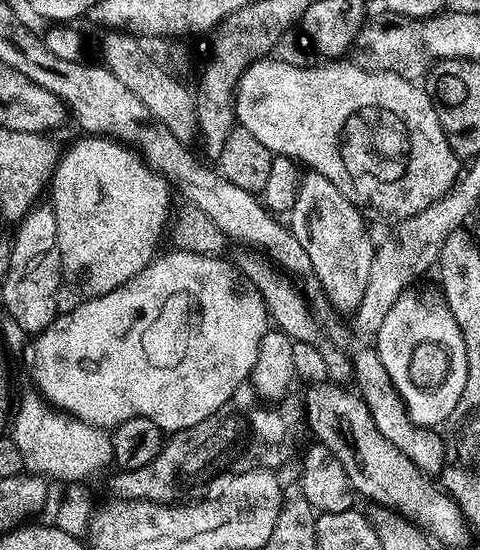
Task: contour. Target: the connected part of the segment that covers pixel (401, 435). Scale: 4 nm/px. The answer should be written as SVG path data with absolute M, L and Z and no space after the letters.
M368 345L351 354L352 360L352 383L357 394L363 400L370 417L374 419L374 425L378 426L378 431L390 445L394 445L414 465L418 470L424 472L429 477L436 477L441 474L444 462L444 441L439 430L422 427L415 423L408 415L404 402L401 401L395 387L389 382L389 375L386 373L385 366L382 365L381 359L378 358L376 351Z

